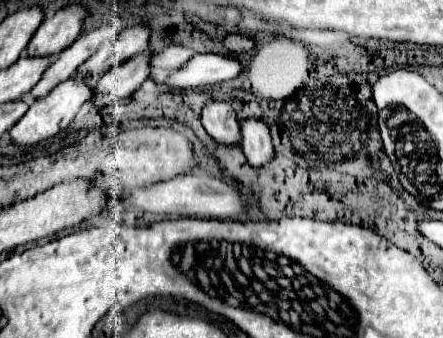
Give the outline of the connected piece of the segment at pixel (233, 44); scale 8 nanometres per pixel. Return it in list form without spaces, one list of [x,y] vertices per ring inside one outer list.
[[[228,35],[222,43],[234,55],[240,55],[244,51],[252,51],[252,47],[254,47],[254,41],[248,35]]]

